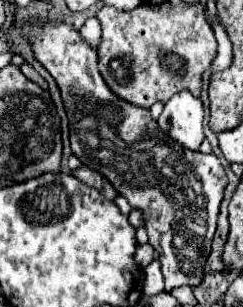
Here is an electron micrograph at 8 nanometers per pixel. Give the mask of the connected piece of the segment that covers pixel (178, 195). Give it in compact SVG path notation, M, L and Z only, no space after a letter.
M31 19L23 25L23 35L33 41L35 57L45 65L45 69L55 77L63 103L69 115L69 127L71 127L71 149L73 153L87 165L89 169L95 169L103 173L111 185L117 189L119 195L123 195L133 209L139 209L143 213L143 223L149 233L149 243L159 253L161 271L165 277L165 291L171 291L179 285L199 285L203 277L203 267L207 261L207 255L211 251L211 239L217 227L219 207L223 201L223 193L227 187L227 175L221 167L219 159L211 153L199 153L189 151L175 143L171 137L163 135L163 131L157 127L155 121L151 121L149 111L135 107L123 99L119 99L99 75L97 69L97 53L81 39L79 31L65 23L39 23Z

